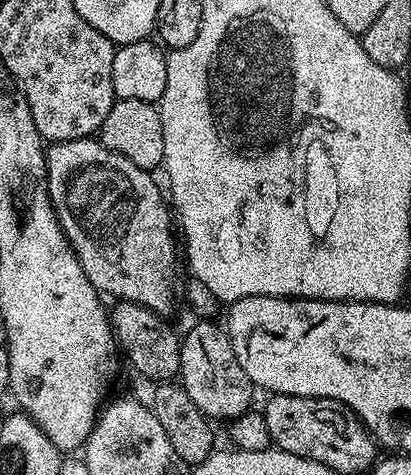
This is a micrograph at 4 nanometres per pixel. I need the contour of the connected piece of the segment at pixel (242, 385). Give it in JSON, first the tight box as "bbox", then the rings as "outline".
{"bbox":[180,320,252,418],"outline":[[[198,320],[193,324],[195,326],[184,334],[180,342],[180,385],[188,392],[192,404],[196,404],[196,408],[200,408],[200,412],[207,418],[238,418],[251,409],[252,383],[236,360],[230,331],[225,325],[217,326],[219,323],[214,320]]]}

